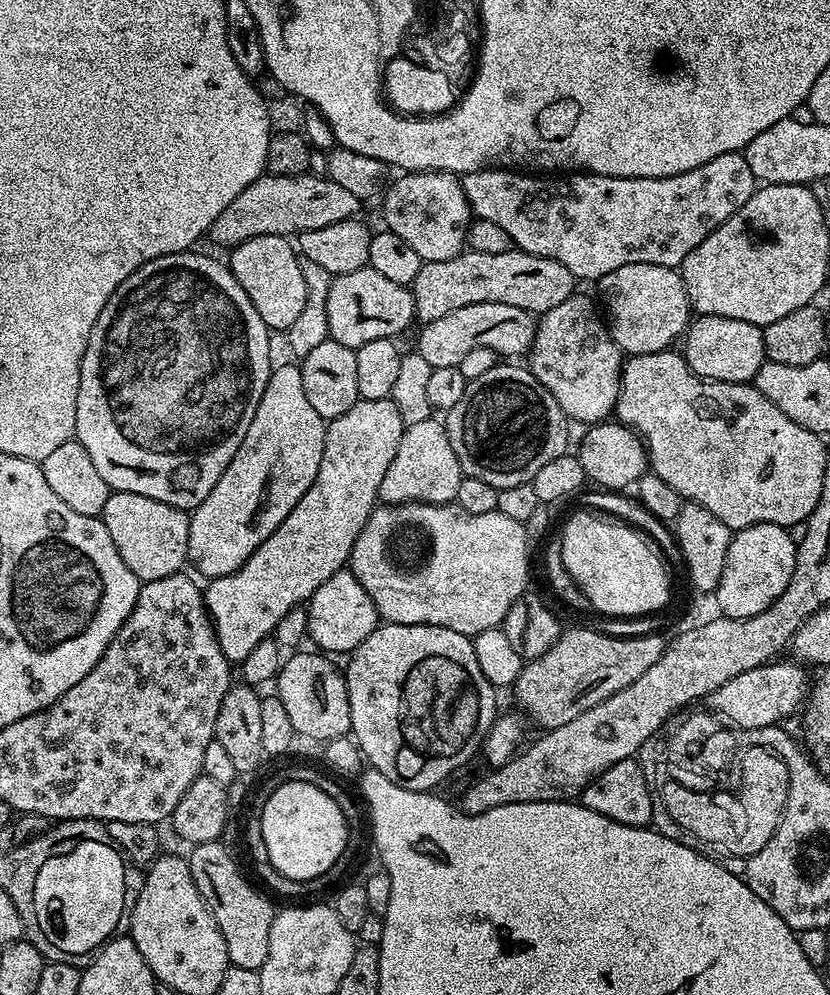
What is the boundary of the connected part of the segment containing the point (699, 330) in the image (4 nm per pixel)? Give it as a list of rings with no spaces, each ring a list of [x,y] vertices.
[[[696,316],[688,324],[683,342],[682,355],[684,361],[687,362],[690,371],[701,376],[703,380],[721,380],[722,382],[746,384],[755,381],[758,370],[763,366],[766,359],[764,354],[764,328],[750,322],[738,322],[738,318]]]

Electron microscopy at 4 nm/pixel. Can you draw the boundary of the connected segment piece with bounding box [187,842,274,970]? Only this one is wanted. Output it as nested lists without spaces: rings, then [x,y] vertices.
[[[220,842],[197,844],[191,849],[192,856],[189,855],[187,861],[194,878],[194,886],[198,886],[198,894],[202,894],[214,922],[218,922],[218,930],[222,930],[229,965],[242,970],[258,970],[262,962],[266,962],[266,950],[270,950],[270,926],[274,907],[240,873],[235,858],[222,845]]]

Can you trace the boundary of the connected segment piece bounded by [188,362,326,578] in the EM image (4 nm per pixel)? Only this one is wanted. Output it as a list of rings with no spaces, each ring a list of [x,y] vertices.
[[[277,363],[273,367],[266,390],[262,390],[258,410],[254,410],[250,430],[246,430],[246,438],[242,438],[234,458],[230,458],[230,466],[226,466],[222,478],[214,482],[214,490],[206,494],[198,507],[191,509],[188,518],[188,560],[204,578],[229,576],[238,571],[250,554],[254,554],[254,550],[258,550],[258,546],[262,546],[262,542],[266,542],[266,538],[282,526],[286,514],[298,506],[302,494],[306,494],[314,478],[318,478],[322,450],[326,446],[326,422],[306,399],[300,364],[292,363]]]

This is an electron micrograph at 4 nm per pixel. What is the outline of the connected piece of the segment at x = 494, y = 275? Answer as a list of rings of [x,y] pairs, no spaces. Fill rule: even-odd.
[[[464,250],[446,262],[424,262],[410,285],[416,320],[421,325],[450,314],[450,310],[462,310],[462,306],[478,302],[502,302],[502,306],[518,306],[518,310],[543,314],[561,305],[577,288],[576,277],[562,266],[562,262],[519,250],[510,250],[506,254],[478,254]]]

